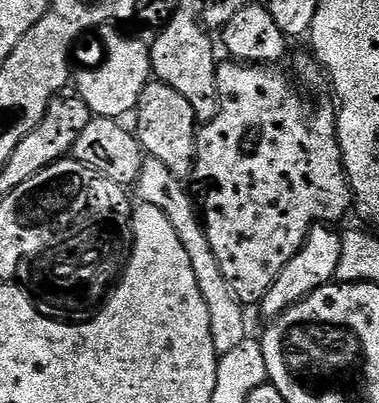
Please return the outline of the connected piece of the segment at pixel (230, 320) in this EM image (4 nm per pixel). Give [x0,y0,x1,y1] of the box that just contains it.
[134,156,249,354]

